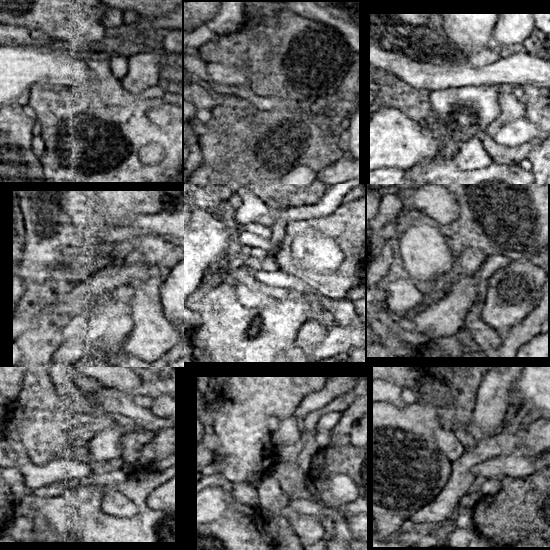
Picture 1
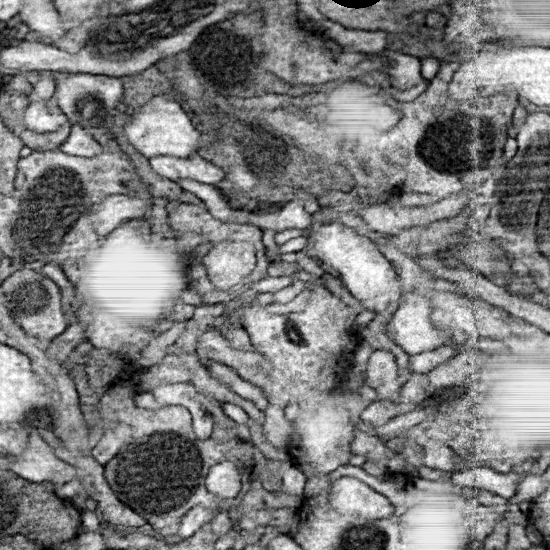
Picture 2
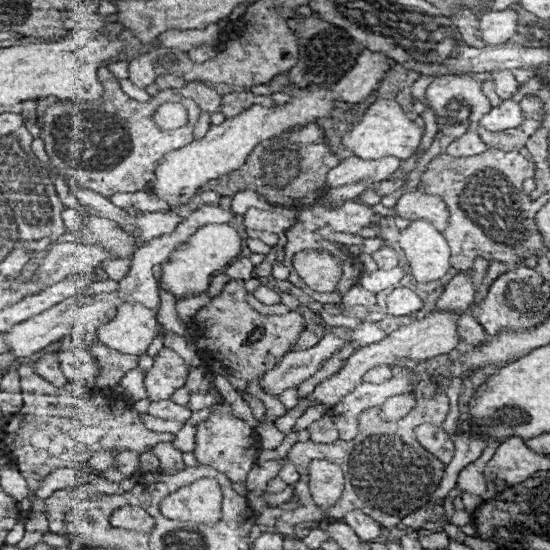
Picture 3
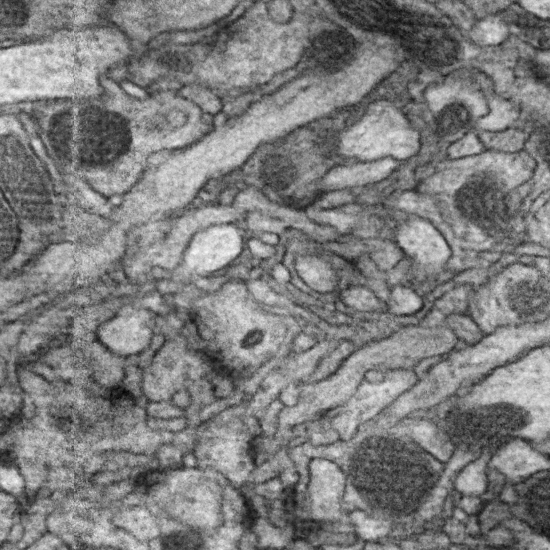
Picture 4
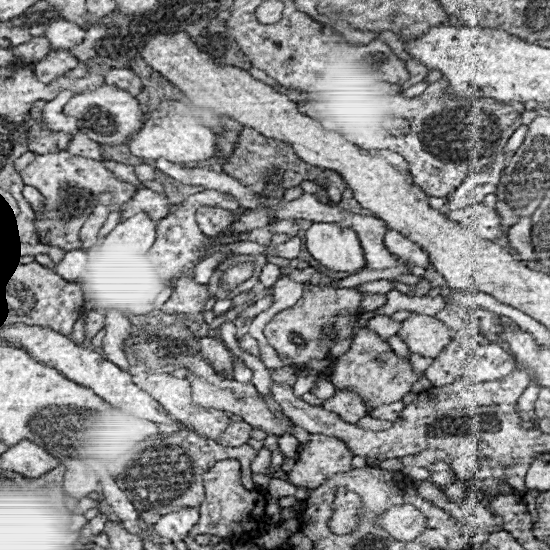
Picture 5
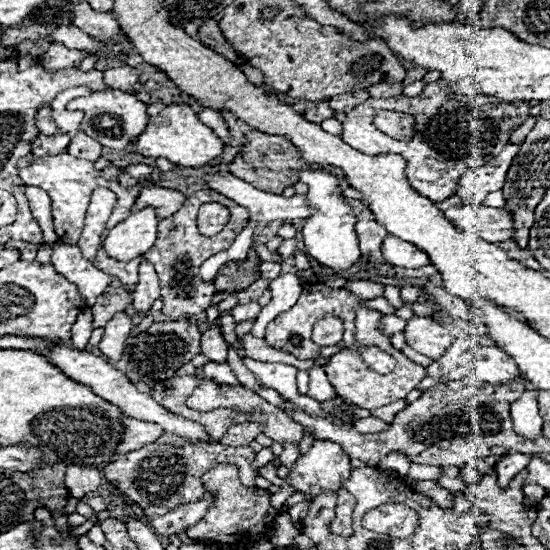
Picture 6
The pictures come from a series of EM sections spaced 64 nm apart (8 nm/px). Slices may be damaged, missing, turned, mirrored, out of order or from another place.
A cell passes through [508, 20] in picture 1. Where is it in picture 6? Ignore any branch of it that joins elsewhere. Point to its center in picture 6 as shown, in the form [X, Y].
[70, 37]

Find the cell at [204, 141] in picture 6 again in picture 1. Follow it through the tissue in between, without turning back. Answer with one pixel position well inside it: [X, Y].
[390, 139]

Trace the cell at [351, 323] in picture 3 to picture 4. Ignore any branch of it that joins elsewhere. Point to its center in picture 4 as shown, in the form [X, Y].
[334, 317]

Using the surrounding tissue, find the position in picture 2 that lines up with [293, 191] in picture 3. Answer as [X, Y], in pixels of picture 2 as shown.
[256, 191]

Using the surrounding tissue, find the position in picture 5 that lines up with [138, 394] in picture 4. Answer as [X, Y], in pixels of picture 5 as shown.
[411, 394]

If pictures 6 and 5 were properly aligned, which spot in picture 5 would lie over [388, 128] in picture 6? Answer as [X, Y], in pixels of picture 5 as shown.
[388, 128]

